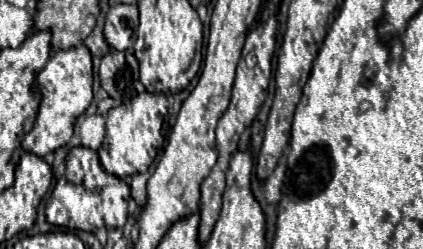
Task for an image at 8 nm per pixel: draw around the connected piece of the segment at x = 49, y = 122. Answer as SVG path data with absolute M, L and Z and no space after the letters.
M86 44L74 46L70 50L58 50L50 56L48 64L36 76L36 82L42 92L42 102L34 128L24 136L22 146L38 156L54 152L64 146L74 134L74 122L92 102L92 54Z

